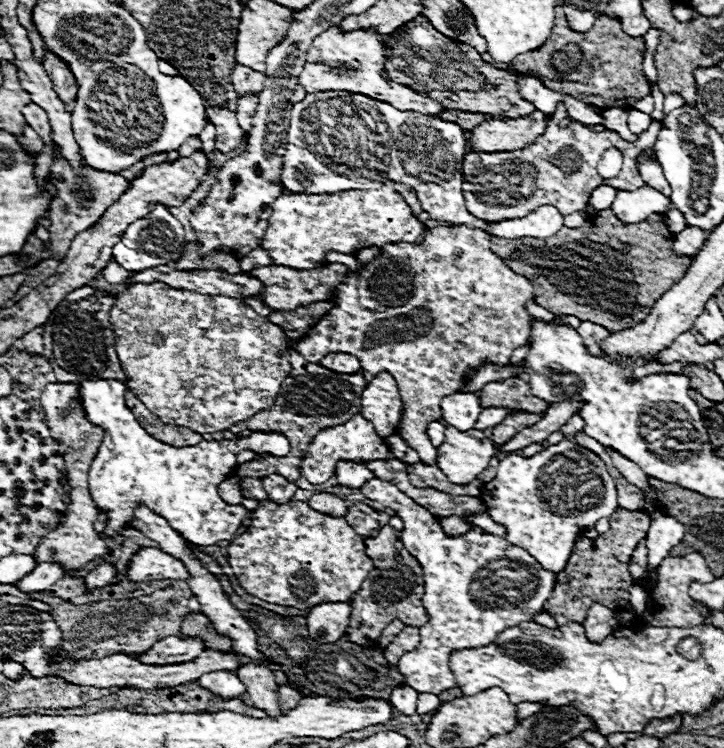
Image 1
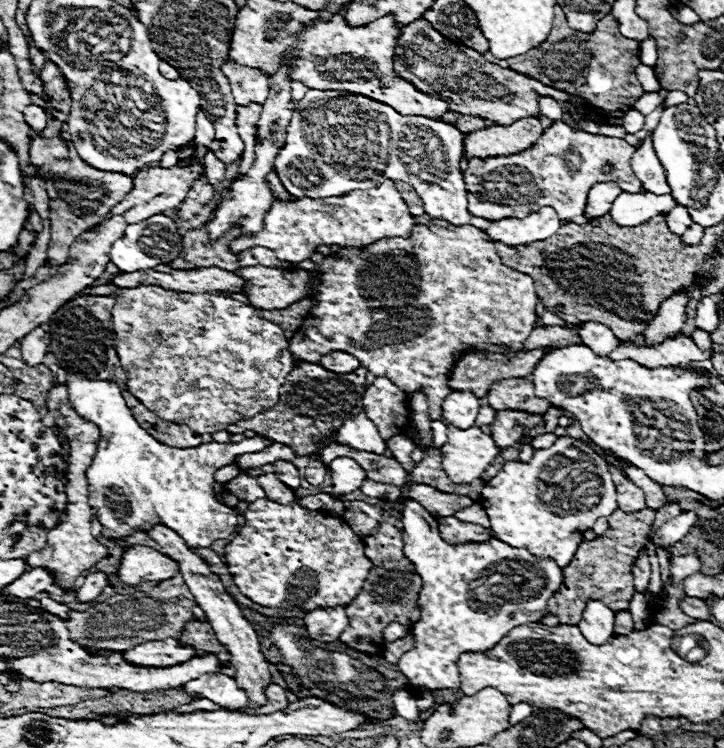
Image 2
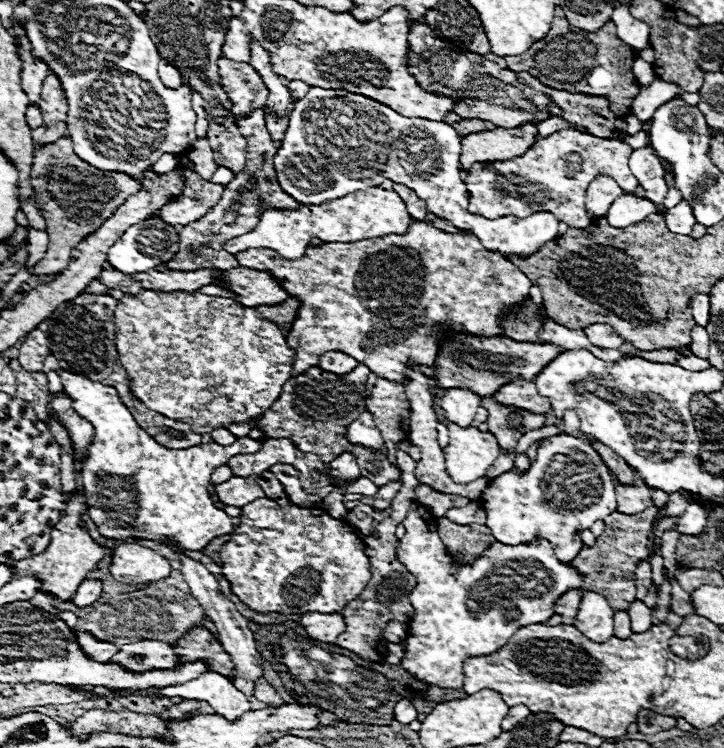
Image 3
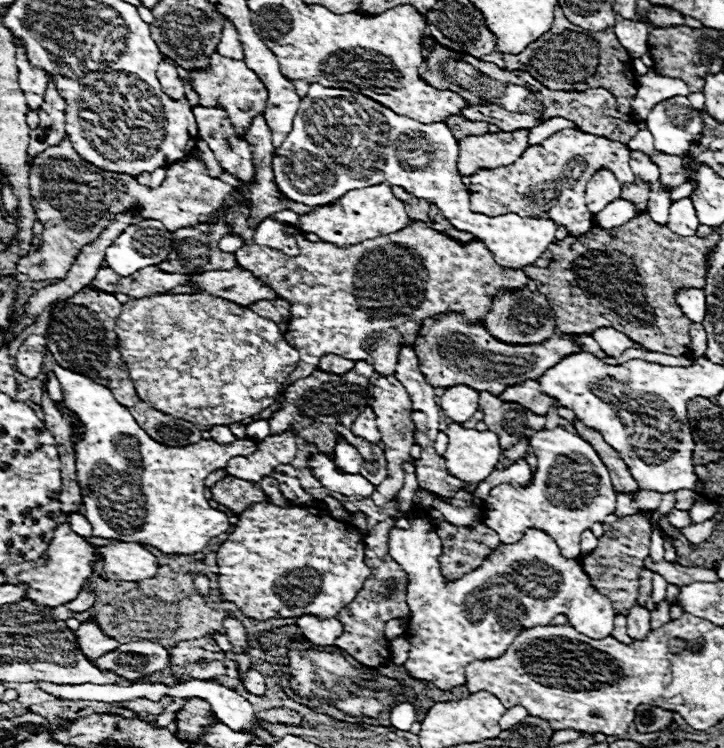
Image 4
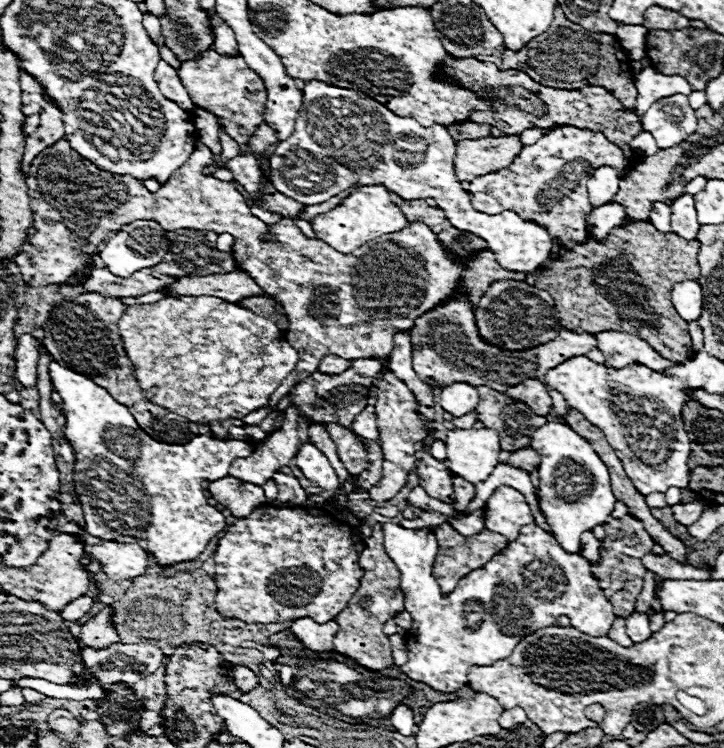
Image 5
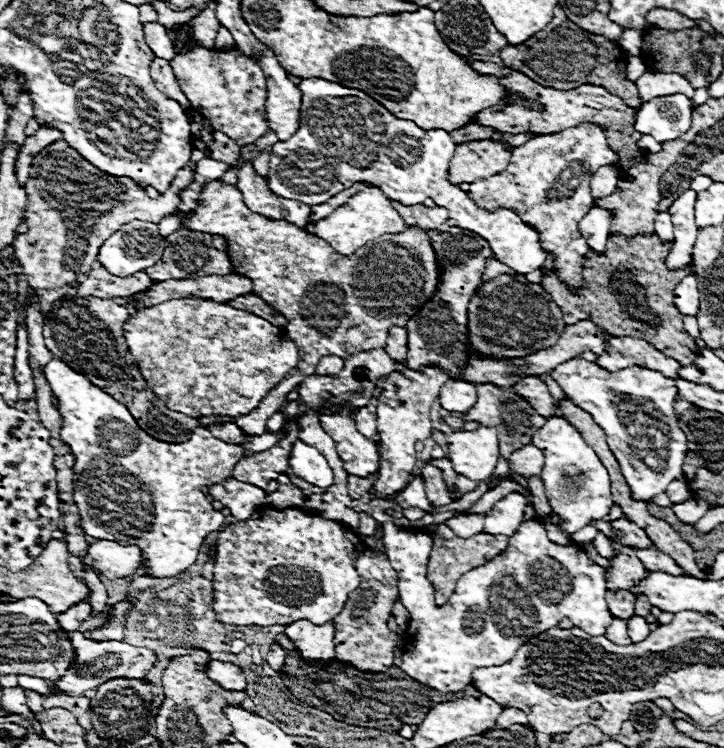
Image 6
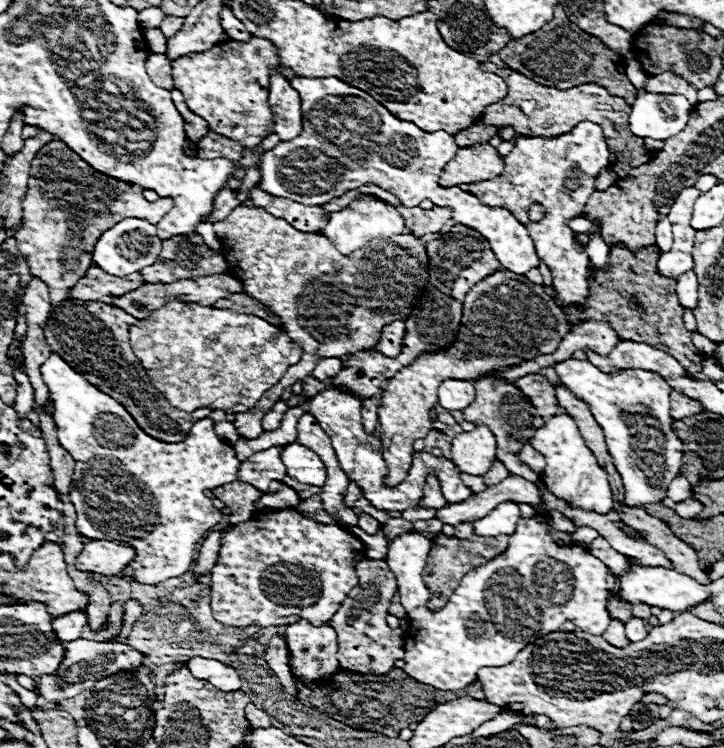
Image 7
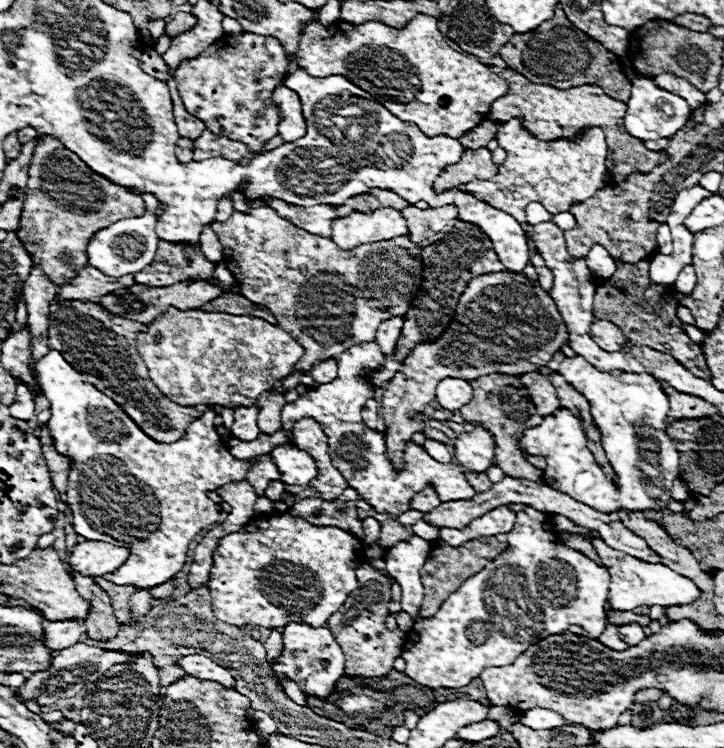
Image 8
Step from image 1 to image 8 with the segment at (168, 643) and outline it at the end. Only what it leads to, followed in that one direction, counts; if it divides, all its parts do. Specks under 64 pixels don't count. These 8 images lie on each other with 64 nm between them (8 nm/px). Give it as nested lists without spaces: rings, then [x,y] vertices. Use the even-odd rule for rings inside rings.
[[[76,642],[76,646],[64,648],[62,652],[58,652],[52,660],[52,666],[44,672],[36,672],[32,674],[24,686],[20,686],[18,690],[18,698],[24,700],[36,700],[40,706],[50,706],[62,698],[70,698],[76,696],[88,682],[96,682],[100,680],[100,676],[110,670],[114,664],[120,662],[132,662],[134,656],[128,652],[116,652],[116,650],[102,650],[98,646],[88,646],[84,642]]]

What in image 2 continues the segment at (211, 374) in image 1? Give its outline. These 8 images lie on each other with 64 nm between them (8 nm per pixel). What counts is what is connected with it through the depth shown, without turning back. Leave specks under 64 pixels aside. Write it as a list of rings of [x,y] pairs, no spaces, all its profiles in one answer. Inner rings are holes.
[[[136,286],[136,288],[120,288],[116,296],[116,304],[112,308],[112,330],[116,334],[116,352],[118,358],[124,366],[124,372],[128,374],[128,390],[148,406],[154,414],[160,414],[160,418],[168,422],[180,422],[190,426],[190,430],[196,430],[196,434],[214,434],[218,430],[226,430],[230,424],[236,424],[240,420],[248,420],[256,416],[258,412],[270,410],[278,402],[278,390],[284,384],[286,376],[292,372],[292,354],[288,350],[288,340],[284,336],[284,330],[262,318],[260,310],[238,302],[228,296],[218,296],[218,294],[188,294],[188,292],[176,292],[176,290],[164,290],[162,286]]]

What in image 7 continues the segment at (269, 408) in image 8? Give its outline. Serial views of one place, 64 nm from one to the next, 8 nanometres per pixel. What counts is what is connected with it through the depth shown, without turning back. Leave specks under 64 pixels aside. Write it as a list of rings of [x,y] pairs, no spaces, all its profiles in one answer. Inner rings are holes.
[[[280,400],[280,402],[276,402],[276,408],[272,408],[266,416],[264,416],[264,420],[262,420],[262,426],[264,426],[264,430],[276,430],[276,428],[280,428],[280,422],[282,422],[282,416],[284,416],[284,402]]]

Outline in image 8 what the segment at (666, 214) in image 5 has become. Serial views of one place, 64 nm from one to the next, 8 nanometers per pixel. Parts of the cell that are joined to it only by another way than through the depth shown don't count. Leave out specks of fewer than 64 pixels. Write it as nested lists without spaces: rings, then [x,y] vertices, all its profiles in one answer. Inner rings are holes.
[[[668,224],[660,226],[660,230],[656,232],[656,240],[658,240],[658,250],[662,248],[664,254],[672,254],[672,236],[670,236]]]

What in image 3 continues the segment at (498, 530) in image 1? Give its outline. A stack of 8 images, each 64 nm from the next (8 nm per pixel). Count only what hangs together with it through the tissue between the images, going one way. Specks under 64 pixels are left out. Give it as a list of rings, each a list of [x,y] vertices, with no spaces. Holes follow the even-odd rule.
[[[464,506],[464,508],[452,508],[448,510],[446,518],[458,524],[486,524],[486,514],[482,506]]]

